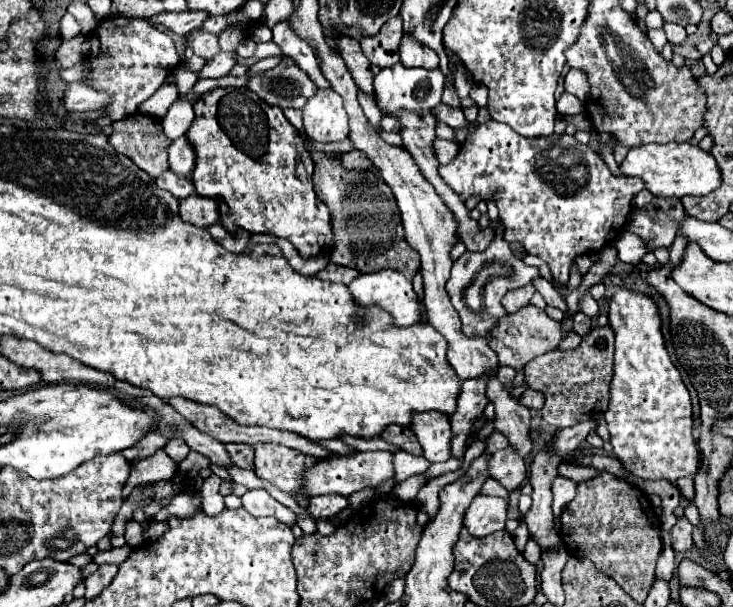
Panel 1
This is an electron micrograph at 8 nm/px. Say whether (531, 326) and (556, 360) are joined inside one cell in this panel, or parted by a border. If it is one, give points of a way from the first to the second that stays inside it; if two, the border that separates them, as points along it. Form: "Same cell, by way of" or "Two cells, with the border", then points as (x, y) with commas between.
Two cells, with the border (522, 375), (524, 367), (532, 359), (558, 348)

